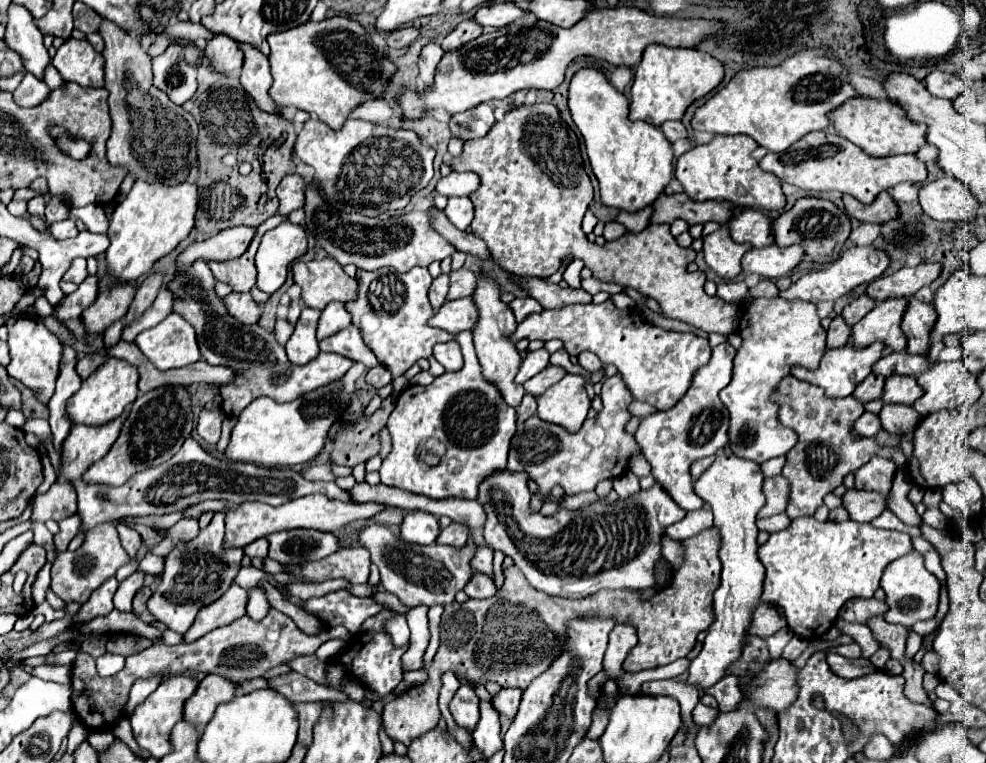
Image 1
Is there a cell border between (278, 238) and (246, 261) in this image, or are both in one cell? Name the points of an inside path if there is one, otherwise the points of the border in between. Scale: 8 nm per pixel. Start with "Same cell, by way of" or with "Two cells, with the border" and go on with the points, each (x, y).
Two cells, with the border (271, 295), (262, 292), (257, 287), (255, 255), (262, 236), (266, 232), (277, 228), (282, 222), (285, 222)

